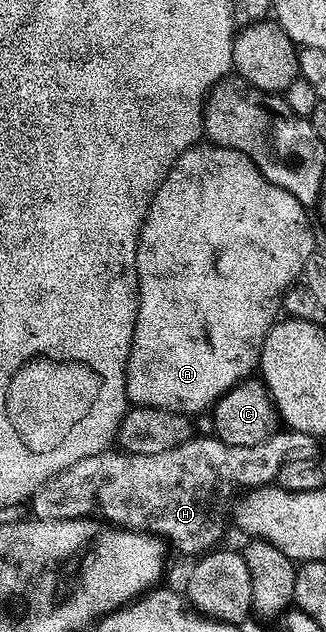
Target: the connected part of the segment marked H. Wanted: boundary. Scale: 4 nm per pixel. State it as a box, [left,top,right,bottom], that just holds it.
[32,432,292,556]

